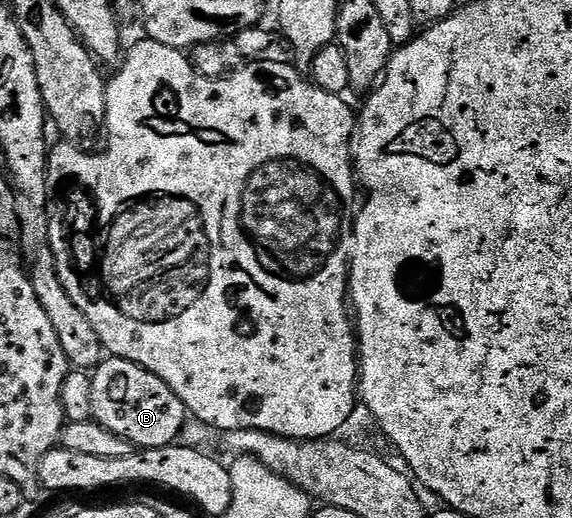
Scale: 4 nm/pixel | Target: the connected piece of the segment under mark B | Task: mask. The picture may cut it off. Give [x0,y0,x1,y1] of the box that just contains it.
[92,357,188,450]

